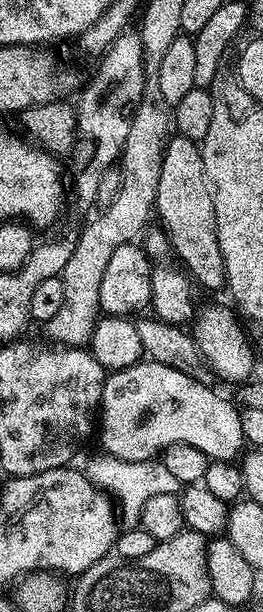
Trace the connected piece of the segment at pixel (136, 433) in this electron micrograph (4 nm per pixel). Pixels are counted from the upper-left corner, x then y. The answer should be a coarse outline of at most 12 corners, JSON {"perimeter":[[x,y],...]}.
{"perimeter":[[141,360],[105,377],[105,455],[150,461],[194,444],[230,462],[237,403]]}

